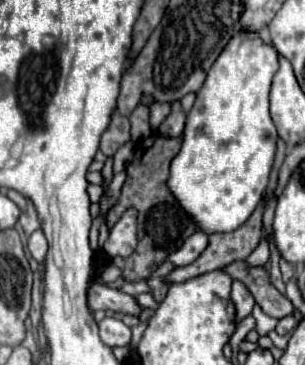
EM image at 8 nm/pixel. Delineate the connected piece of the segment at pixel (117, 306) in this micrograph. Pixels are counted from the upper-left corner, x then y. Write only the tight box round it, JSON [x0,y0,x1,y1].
[89,283,143,317]

